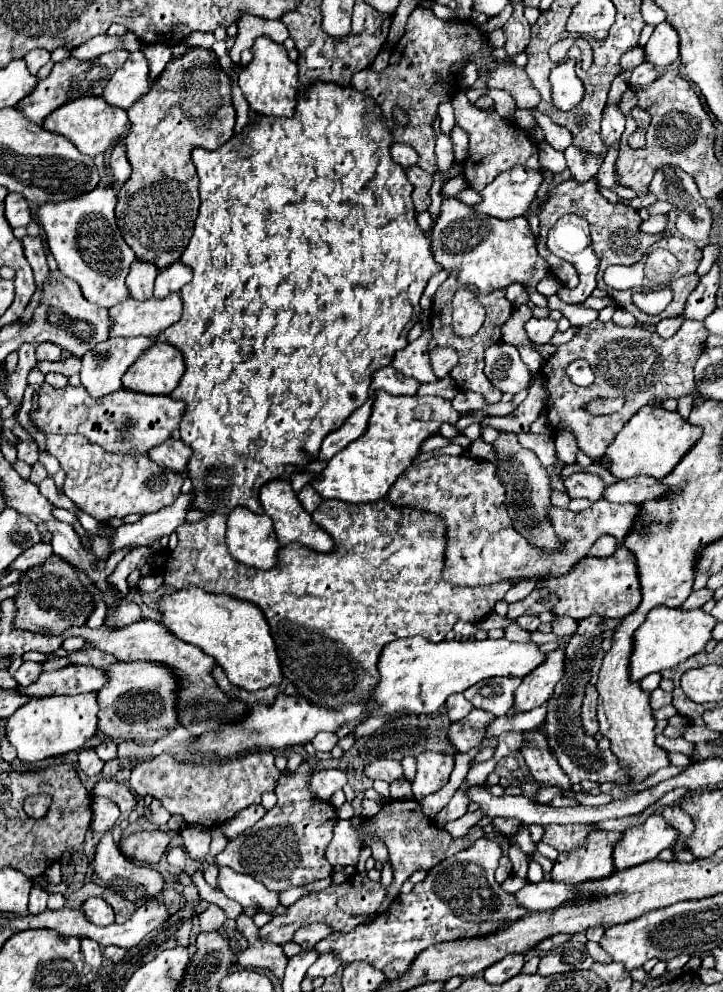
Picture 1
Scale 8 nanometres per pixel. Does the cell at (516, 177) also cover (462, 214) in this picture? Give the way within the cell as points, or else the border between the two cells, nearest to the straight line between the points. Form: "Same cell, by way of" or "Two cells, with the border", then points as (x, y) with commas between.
Two cells, with the border (474, 207), (474, 209), (477, 212), (480, 212), (481, 214), (503, 220), (512, 220), (513, 218), (525, 217)

